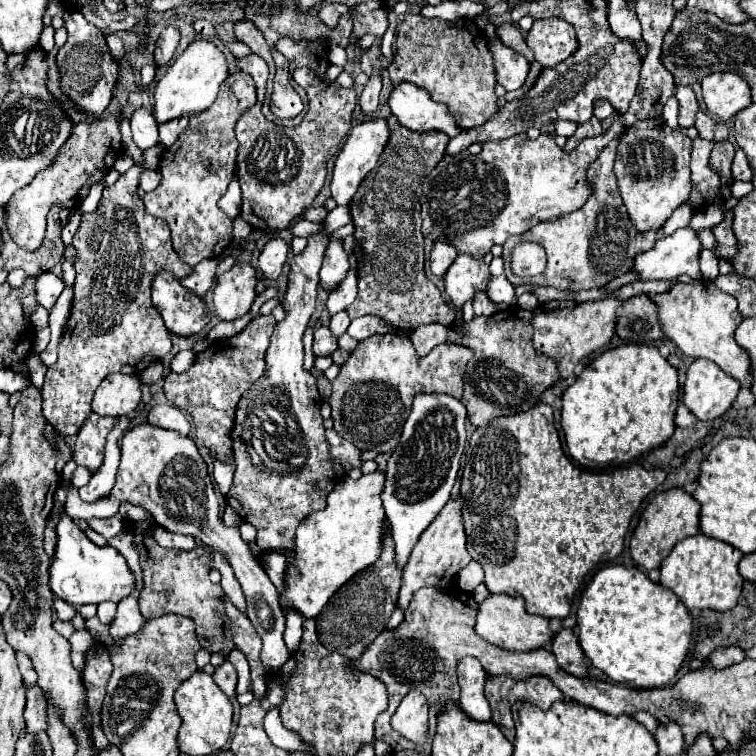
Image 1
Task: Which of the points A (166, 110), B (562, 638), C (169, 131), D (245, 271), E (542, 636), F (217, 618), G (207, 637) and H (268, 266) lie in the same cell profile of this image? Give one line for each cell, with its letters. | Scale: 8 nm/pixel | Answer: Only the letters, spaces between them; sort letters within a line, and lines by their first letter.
A
B
C
D
E
F G
H

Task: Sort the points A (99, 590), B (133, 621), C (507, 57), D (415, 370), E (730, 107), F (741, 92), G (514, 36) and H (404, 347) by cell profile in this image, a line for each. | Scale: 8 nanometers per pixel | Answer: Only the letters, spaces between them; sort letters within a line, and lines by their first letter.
A
B
C
D H
E F
G

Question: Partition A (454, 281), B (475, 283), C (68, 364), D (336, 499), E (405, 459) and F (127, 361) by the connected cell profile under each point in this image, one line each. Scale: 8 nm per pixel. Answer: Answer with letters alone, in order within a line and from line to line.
A B
C F
D
E

